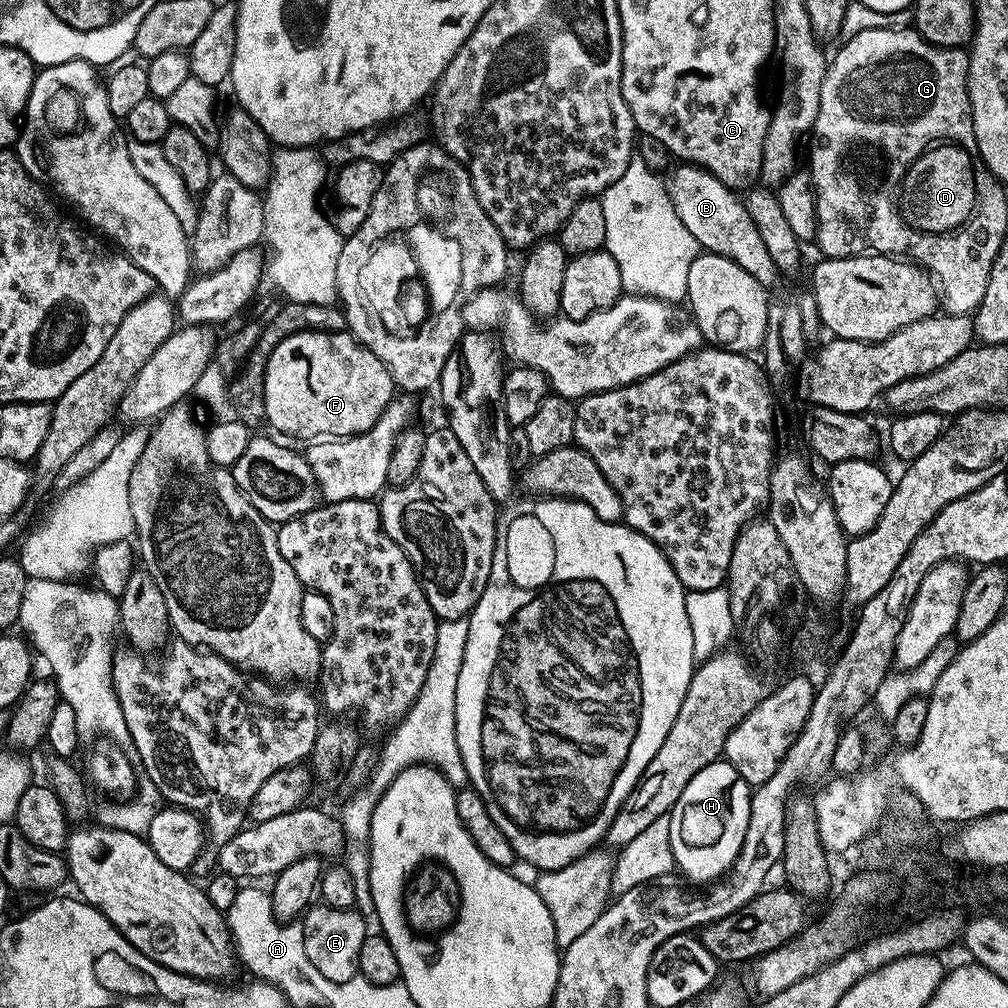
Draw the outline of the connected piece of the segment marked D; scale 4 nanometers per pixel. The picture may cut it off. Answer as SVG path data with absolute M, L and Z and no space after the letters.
M940 142L917 155L902 181L904 223L921 234L948 234L969 223L976 211L977 169L972 169L973 153L955 142Z

